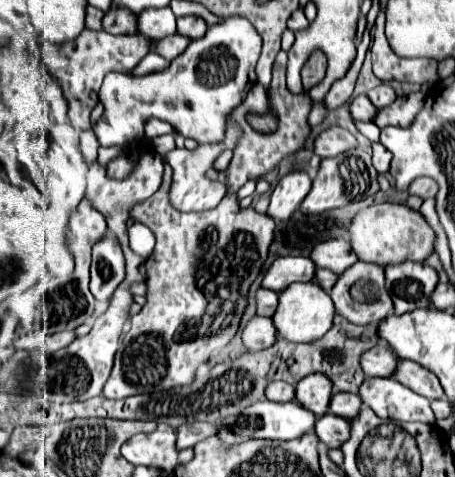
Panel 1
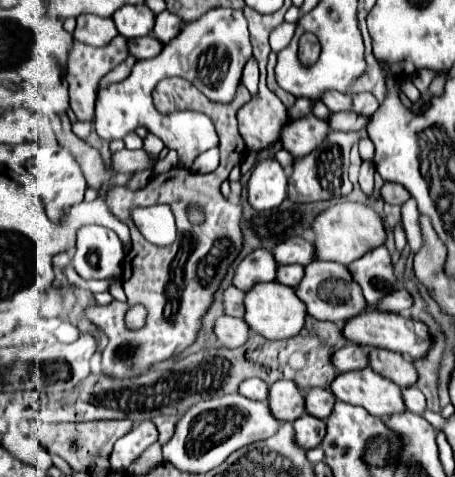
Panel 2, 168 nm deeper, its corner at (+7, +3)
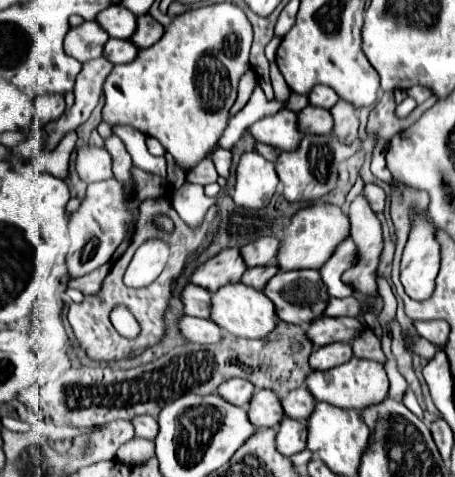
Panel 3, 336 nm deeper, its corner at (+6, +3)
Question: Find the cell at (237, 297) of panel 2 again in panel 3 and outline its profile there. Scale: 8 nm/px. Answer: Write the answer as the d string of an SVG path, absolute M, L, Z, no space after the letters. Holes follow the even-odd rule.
M184 286L178 294L182 306L184 306L184 316L196 316L196 318L208 318L210 314L210 292L198 288L198 286Z

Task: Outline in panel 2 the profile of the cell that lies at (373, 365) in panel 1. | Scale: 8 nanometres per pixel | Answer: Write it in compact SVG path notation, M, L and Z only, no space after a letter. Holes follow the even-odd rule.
M347 344L341 350L337 350L331 358L333 366L339 372L349 372L349 370L361 370L367 364L367 348L359 346L359 344Z

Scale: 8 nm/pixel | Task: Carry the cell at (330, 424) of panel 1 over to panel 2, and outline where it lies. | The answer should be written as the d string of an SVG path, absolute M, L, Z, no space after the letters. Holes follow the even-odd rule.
M303 414L301 418L295 420L295 440L303 450L311 450L315 446L321 444L321 440L325 438L325 422Z

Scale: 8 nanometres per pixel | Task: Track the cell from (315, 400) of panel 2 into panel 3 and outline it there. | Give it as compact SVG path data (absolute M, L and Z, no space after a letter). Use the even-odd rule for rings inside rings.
M296 388L294 392L290 392L288 396L284 396L280 400L282 410L288 418L294 420L306 420L310 416L310 412L314 410L314 398L310 396L310 392L306 388Z

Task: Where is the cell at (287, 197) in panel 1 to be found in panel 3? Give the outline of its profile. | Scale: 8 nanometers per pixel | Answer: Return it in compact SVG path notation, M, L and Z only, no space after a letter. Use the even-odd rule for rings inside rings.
M244 152L236 166L236 186L232 198L242 208L264 208L274 196L278 176L274 164L258 152Z

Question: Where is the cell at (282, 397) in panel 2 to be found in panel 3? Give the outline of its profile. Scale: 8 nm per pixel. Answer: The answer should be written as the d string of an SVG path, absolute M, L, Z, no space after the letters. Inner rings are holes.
M270 390L254 392L248 406L248 418L256 428L276 428L282 416L284 416L282 406L274 392Z

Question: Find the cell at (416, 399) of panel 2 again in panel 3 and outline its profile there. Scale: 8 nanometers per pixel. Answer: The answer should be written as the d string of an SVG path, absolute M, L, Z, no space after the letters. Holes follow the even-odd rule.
M382 338L382 350L386 354L386 364L384 364L384 370L386 370L386 376L388 376L388 382L390 382L390 390L388 390L388 396L392 398L402 398L404 390L406 390L406 380L402 378L402 374L396 370L396 362L394 362L394 356L390 352L390 344L388 344L388 338Z

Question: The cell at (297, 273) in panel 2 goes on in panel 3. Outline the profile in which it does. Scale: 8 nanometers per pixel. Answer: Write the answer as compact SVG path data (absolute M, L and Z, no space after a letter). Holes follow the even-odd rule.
M264 264L264 266L256 266L256 268L248 268L246 276L242 276L242 284L250 286L250 288L258 288L262 290L262 284L266 284L278 270L278 266L274 264Z

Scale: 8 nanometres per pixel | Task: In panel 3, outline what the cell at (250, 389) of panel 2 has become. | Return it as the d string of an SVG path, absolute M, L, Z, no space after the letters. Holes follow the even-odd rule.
M230 378L218 386L218 396L240 408L248 406L252 394L254 394L254 386L242 378Z

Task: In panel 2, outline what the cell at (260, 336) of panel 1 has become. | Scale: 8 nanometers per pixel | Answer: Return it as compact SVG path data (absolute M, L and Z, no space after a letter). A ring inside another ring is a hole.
M221 316L215 322L215 334L219 342L227 348L237 348L249 340L251 332L249 326L243 322L243 318L233 318L233 316Z

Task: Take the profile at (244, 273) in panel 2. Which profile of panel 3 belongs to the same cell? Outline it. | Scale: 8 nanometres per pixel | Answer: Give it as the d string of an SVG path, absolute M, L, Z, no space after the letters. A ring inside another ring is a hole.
M226 248L218 252L214 258L208 258L206 262L198 264L190 276L188 282L202 286L210 292L216 292L222 284L240 282L240 276L244 274L246 264L242 262L238 248Z

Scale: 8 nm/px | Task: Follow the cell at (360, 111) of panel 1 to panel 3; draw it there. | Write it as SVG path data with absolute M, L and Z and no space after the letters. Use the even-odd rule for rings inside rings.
M316 84L310 92L308 92L308 102L312 106L320 106L320 108L332 108L338 102L338 94L324 84Z

